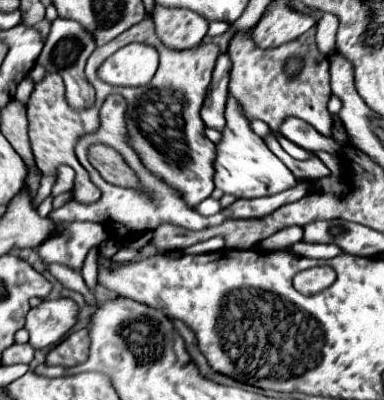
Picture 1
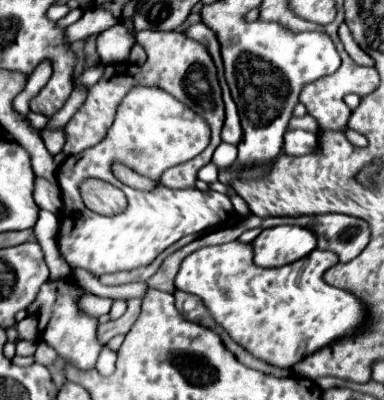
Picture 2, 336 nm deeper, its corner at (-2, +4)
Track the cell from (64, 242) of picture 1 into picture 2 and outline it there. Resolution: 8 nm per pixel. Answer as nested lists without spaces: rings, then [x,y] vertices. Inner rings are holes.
[[[36,178],[36,192],[34,192],[34,202],[38,204],[38,208],[48,210],[48,212],[60,212],[62,208],[62,198],[60,198],[60,190],[52,188],[52,184],[38,180]]]

